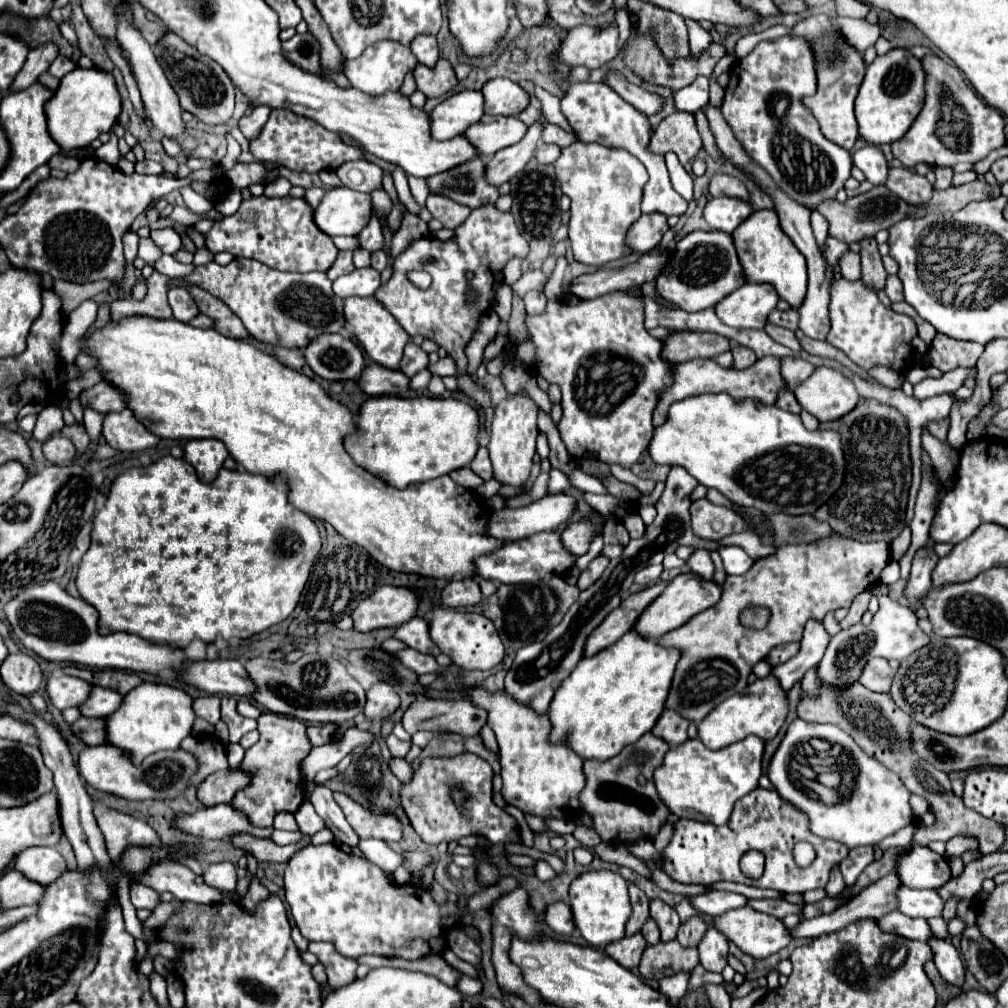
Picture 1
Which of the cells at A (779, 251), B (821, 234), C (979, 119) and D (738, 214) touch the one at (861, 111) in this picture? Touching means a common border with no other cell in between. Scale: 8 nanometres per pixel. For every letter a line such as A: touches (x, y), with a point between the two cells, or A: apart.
A: apart
B: apart
C: touches (922, 105)
D: apart

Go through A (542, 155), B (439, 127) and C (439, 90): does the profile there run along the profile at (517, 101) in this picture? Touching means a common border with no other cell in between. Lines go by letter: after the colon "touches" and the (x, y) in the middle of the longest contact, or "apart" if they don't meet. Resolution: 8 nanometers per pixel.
A: apart
B: touches (483, 100)
C: apart

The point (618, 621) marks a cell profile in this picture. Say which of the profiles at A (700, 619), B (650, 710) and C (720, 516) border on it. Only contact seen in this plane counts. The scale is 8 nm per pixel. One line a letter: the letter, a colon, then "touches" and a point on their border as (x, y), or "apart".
A: apart
B: touches (607, 646)
C: apart

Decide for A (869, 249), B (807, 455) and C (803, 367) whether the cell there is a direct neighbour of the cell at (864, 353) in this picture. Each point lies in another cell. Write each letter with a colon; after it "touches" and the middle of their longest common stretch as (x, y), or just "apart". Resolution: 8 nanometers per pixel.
A: touches (869, 284)
B: apart
C: apart

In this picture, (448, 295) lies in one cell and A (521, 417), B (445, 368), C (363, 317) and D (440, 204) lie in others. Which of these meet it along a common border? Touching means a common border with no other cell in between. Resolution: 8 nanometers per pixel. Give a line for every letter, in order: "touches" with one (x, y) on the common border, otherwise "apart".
A: apart
B: touches (453, 363)
C: touches (392, 314)
D: touches (464, 220)

